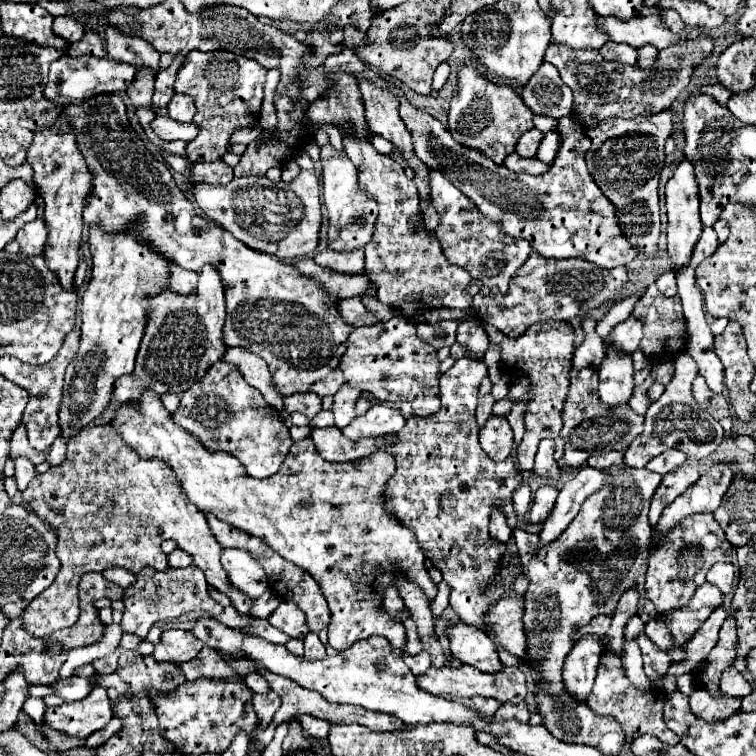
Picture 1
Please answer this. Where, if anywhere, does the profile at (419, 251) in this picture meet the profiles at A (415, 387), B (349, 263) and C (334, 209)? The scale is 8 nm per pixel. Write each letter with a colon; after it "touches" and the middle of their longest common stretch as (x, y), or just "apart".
A: touches (405, 317)
B: touches (364, 260)
C: touches (363, 193)

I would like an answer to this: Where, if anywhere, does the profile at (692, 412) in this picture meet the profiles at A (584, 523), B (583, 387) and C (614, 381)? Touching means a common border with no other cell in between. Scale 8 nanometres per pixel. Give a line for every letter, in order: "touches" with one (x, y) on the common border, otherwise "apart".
A: touches (630, 466)
B: touches (637, 435)
C: apart

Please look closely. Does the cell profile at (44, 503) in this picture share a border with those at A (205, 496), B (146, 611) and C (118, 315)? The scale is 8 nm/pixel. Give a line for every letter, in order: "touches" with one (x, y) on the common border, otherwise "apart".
A: touches (169, 468)
B: touches (203, 573)
C: touches (78, 431)

